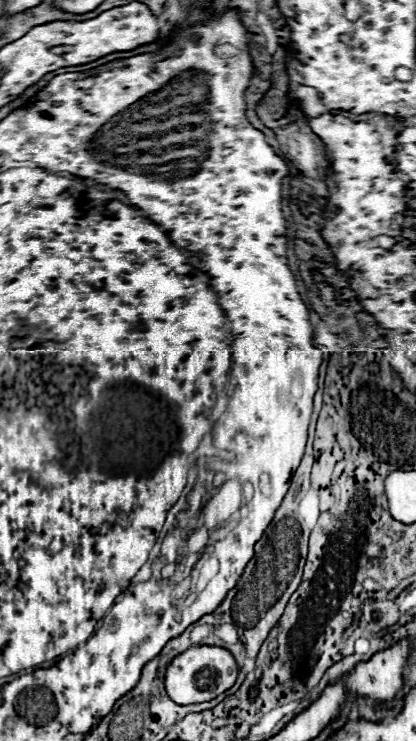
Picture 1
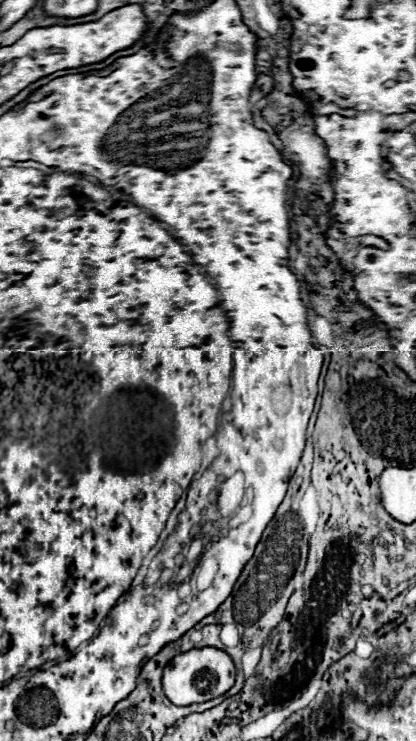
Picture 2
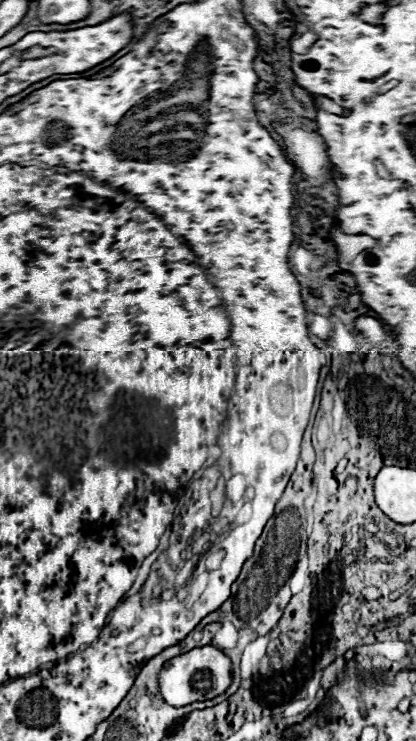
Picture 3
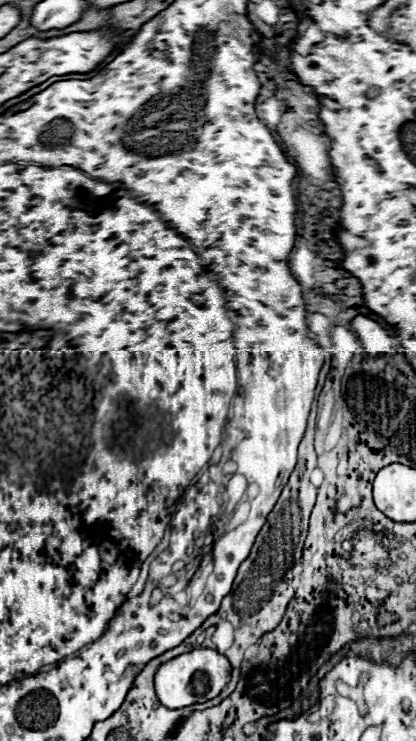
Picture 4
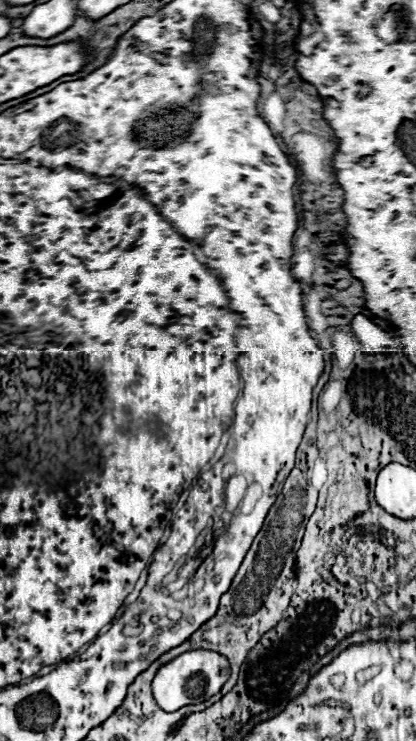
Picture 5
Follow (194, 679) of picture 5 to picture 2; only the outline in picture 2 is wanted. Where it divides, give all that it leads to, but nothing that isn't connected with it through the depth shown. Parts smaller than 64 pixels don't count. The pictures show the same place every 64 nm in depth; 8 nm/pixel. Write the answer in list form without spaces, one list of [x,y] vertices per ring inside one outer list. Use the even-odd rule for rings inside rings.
[[[204,646],[204,648],[192,648],[184,654],[174,656],[164,668],[162,686],[164,686],[164,694],[172,704],[188,706],[188,704],[200,704],[200,702],[212,700],[228,692],[234,680],[236,680],[236,668],[232,658],[224,650],[218,650],[214,646]]]

